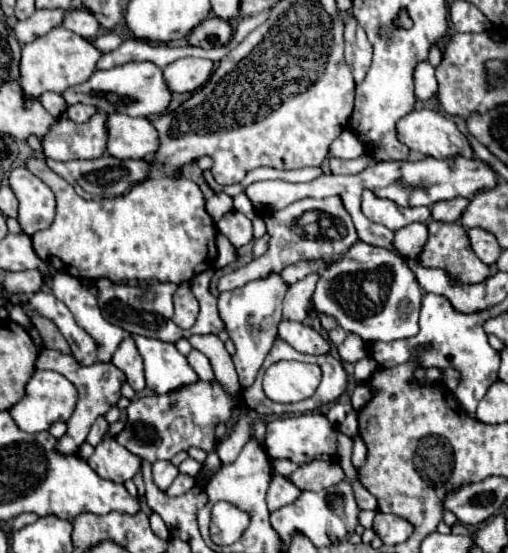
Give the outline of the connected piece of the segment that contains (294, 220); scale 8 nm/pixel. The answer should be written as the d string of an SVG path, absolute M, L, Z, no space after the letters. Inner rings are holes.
M330 196L330 198L322 198L322 200L314 200L314 198L304 198L298 200L278 212L274 212L272 216L266 218L266 228L270 234L270 248L264 256L252 260L250 264L224 274L218 278L218 292L228 292L234 288L244 286L246 282L254 280L254 278L264 278L268 272L280 272L284 266L294 264L302 258L338 258L344 252L350 250L350 246L356 244L358 234L354 228L354 222L348 214L348 210L344 208L342 200L338 196ZM306 212L316 212L318 220L308 222L304 220Z

